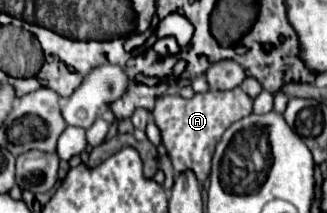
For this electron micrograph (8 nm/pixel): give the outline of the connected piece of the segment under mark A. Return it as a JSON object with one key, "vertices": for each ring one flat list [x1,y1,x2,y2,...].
{"vertices":[[242,88,234,90,210,90,206,94,194,94,192,100,186,100,182,96,160,96,156,100,156,108,152,110,154,122,162,132,162,144,166,146,170,160,174,164,176,172,194,170,198,180,204,182,210,174,212,154,216,148,216,142,220,142,224,130,228,126,252,112,252,98,242,92]]}

